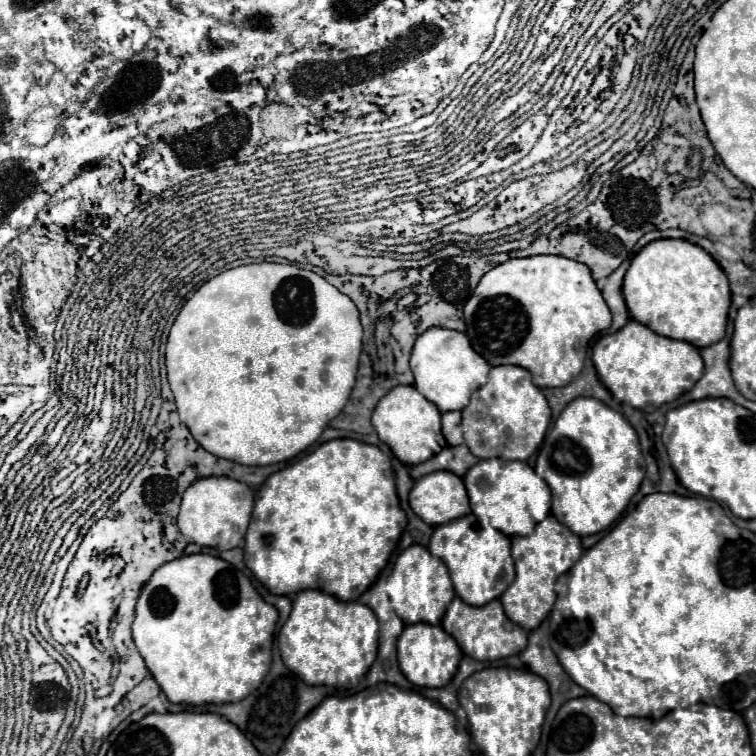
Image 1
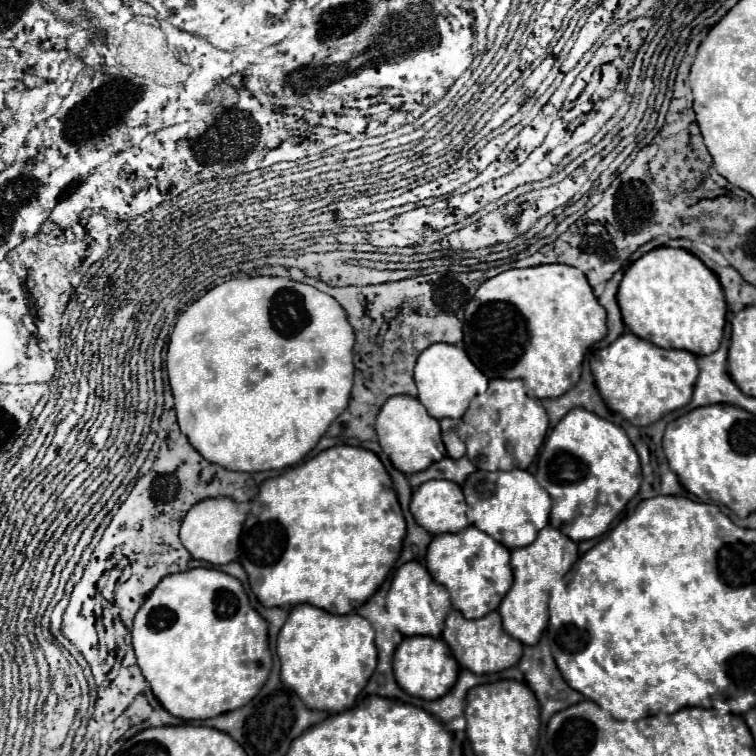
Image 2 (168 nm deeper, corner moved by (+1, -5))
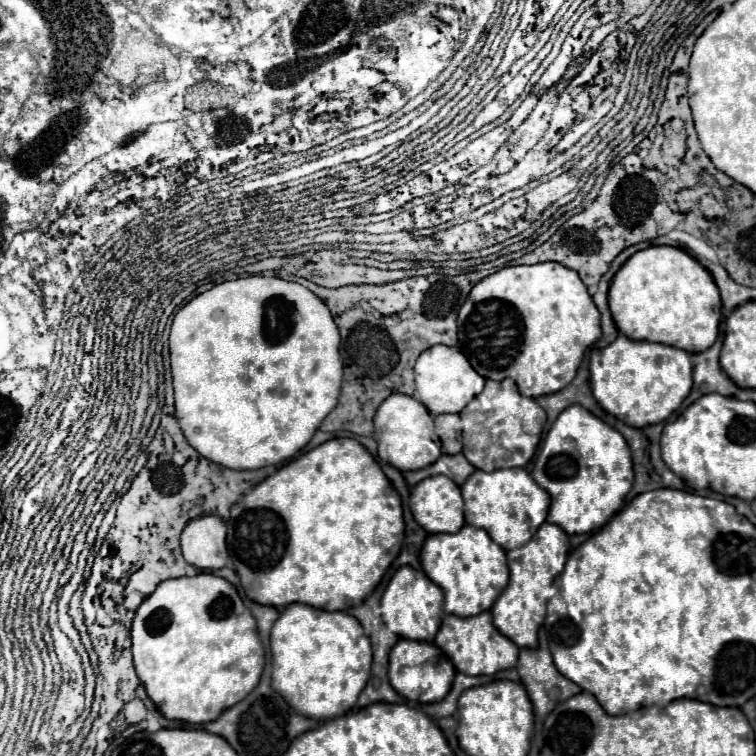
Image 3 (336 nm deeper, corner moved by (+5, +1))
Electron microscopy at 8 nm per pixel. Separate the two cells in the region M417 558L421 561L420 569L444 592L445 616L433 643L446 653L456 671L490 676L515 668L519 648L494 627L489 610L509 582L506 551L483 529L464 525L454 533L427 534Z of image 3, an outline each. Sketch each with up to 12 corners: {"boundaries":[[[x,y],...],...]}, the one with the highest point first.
{"boundaries":[[[464,525],[427,534],[420,569],[445,614],[489,611],[509,582],[506,551]],[[490,610],[445,614],[433,643],[464,675],[515,668]]]}

